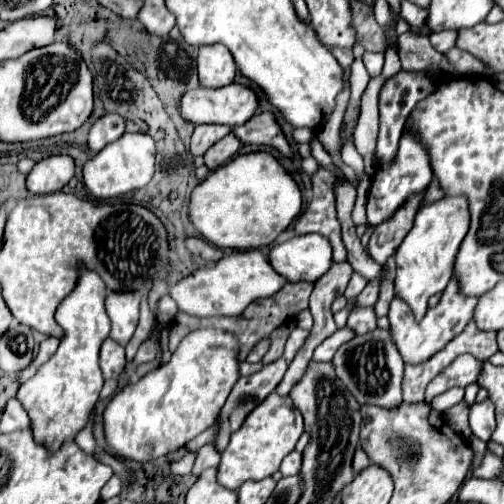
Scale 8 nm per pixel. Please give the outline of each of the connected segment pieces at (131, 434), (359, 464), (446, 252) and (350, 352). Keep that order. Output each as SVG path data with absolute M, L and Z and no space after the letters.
M213 328L195 330L181 340L167 364L109 398L103 412L105 440L113 454L127 462L143 464L169 456L217 420L237 378L235 338Z
M359 446L357 452L355 452L355 458L353 458L353 472L355 472L355 476L357 476L361 470L365 470L367 466L369 466L369 458L365 456L363 448Z
M447 196L433 204L423 206L413 222L413 228L397 248L397 278L395 278L395 294L403 300L415 320L421 320L427 312L427 300L433 294L439 294L447 288L453 276L453 262L459 250L459 244L469 230L469 212L465 212L465 198Z
M377 328L365 336L355 336L335 352L331 364L335 366L337 378L347 386L347 390L359 404L395 408L397 404L403 402L401 398L403 360L397 348L393 348L393 342L389 340L389 330Z

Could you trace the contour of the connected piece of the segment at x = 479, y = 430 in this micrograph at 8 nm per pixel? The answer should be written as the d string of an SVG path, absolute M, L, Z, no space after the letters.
M485 400L483 404L473 404L469 412L469 426L473 430L473 436L477 436L483 442L491 440L491 434L495 430L495 412L493 404Z

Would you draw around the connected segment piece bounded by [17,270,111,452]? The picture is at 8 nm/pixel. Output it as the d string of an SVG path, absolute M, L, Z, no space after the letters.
M81 270L81 280L77 290L73 290L55 312L57 324L65 330L57 352L45 362L37 374L23 382L17 400L23 404L31 420L31 432L37 444L45 446L49 452L61 448L61 444L73 440L91 418L91 410L99 398L103 376L99 370L99 348L109 336L109 316L105 310L107 286L95 272Z

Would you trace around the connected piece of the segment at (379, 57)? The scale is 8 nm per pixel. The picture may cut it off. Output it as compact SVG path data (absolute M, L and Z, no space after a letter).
M365 52L363 62L365 62L365 68L371 78L381 76L381 72L383 72L383 54L381 52Z

